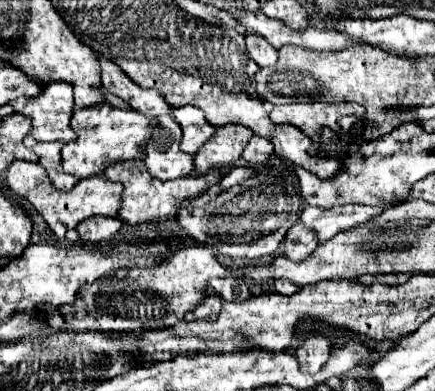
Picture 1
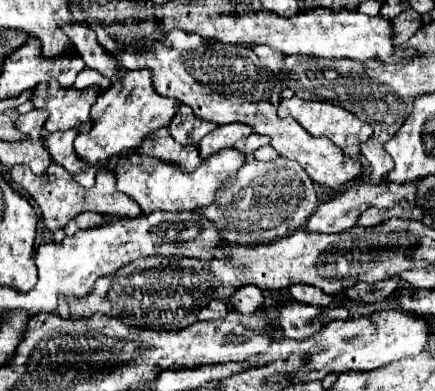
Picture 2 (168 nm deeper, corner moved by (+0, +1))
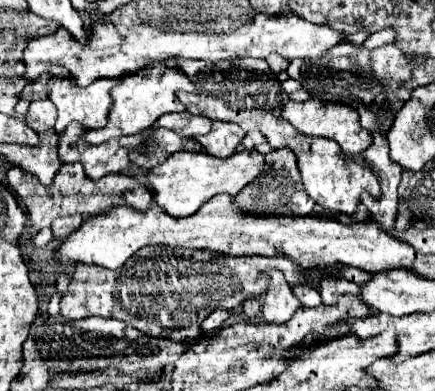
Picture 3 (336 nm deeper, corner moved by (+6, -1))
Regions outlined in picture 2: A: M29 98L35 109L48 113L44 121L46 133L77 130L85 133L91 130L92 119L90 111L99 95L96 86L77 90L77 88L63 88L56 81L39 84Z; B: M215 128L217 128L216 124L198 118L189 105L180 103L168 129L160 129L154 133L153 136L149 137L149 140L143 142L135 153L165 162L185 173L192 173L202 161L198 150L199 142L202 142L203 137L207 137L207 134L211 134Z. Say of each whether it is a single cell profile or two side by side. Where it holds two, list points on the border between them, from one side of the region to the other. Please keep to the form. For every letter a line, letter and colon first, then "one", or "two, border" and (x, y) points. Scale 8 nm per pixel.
A: one
B: two, border (168, 129), (170, 135), (177, 142), (197, 146)

